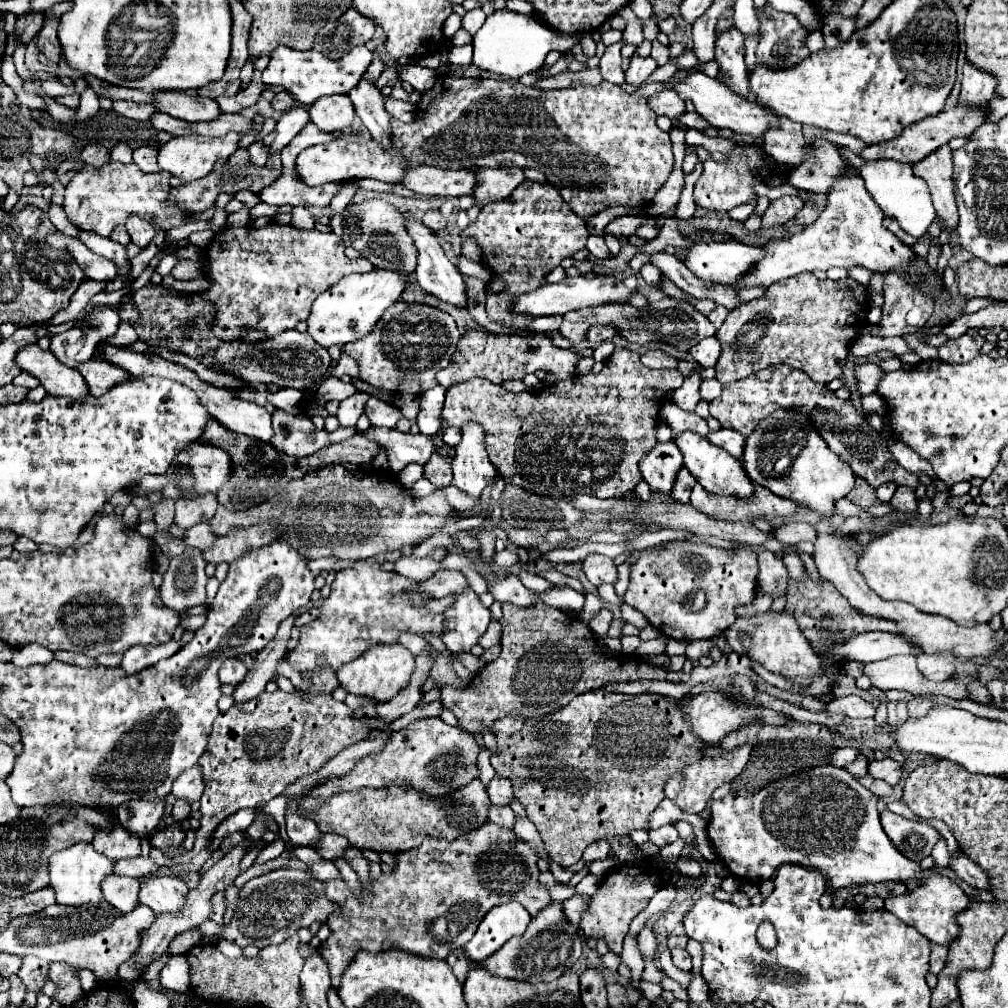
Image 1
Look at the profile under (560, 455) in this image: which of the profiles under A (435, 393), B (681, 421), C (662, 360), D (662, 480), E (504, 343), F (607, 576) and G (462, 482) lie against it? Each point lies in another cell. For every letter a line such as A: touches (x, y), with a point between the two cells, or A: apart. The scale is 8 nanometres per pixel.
A: touches (443, 403)
B: touches (660, 410)
C: touches (654, 368)
D: touches (642, 458)
E: touches (471, 380)
F: apart
G: touches (484, 442)

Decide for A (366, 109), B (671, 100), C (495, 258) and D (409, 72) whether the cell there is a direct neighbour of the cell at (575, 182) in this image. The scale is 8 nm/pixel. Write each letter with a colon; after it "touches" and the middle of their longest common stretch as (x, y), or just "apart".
A: touches (391, 132)
B: touches (651, 108)
C: touches (566, 201)
D: touches (432, 86)

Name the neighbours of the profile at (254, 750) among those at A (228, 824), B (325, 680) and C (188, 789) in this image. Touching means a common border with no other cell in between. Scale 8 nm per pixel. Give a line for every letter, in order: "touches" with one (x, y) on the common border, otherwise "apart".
A: touches (222, 821)
B: touches (314, 694)
C: touches (201, 780)

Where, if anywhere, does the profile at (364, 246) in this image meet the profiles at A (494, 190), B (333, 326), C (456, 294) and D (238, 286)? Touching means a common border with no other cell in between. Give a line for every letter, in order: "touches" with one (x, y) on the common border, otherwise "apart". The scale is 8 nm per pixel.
A: apart
B: touches (390, 269)
C: touches (415, 244)
D: touches (338, 239)

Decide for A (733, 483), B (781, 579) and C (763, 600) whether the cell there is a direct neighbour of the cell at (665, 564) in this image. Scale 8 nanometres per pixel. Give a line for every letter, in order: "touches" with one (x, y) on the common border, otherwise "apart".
A: apart
B: touches (757, 568)
C: touches (743, 605)

